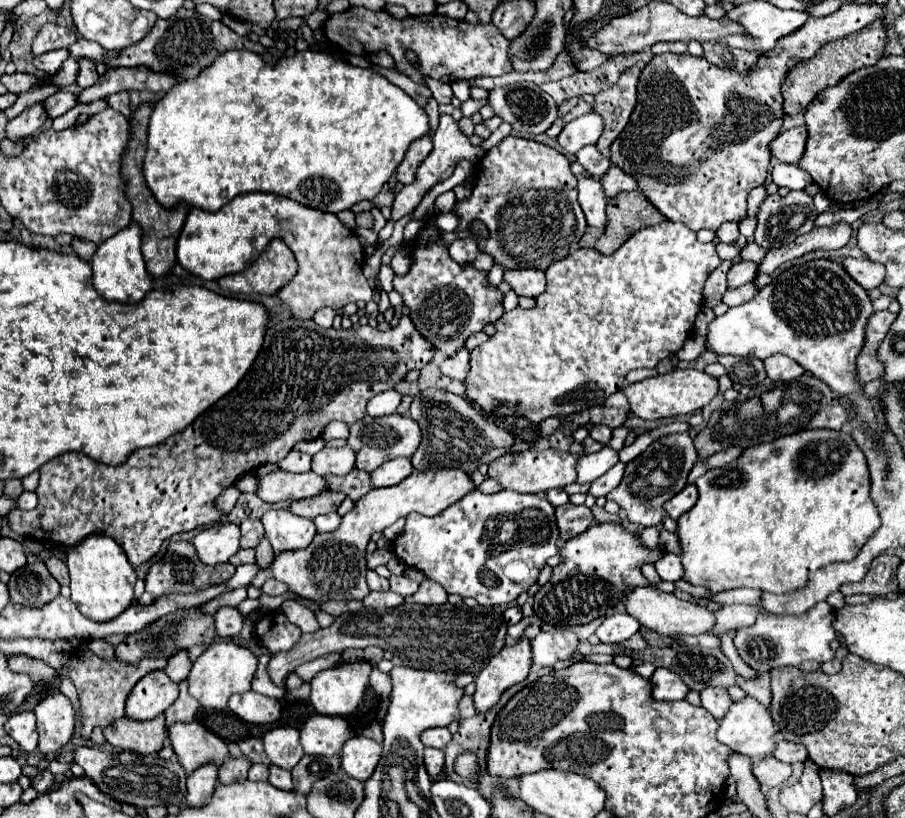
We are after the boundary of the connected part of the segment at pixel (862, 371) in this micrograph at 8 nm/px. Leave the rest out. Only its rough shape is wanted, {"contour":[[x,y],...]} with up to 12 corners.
{"contour":[[863,348],[857,374],[863,384],[883,378],[877,348]]}

